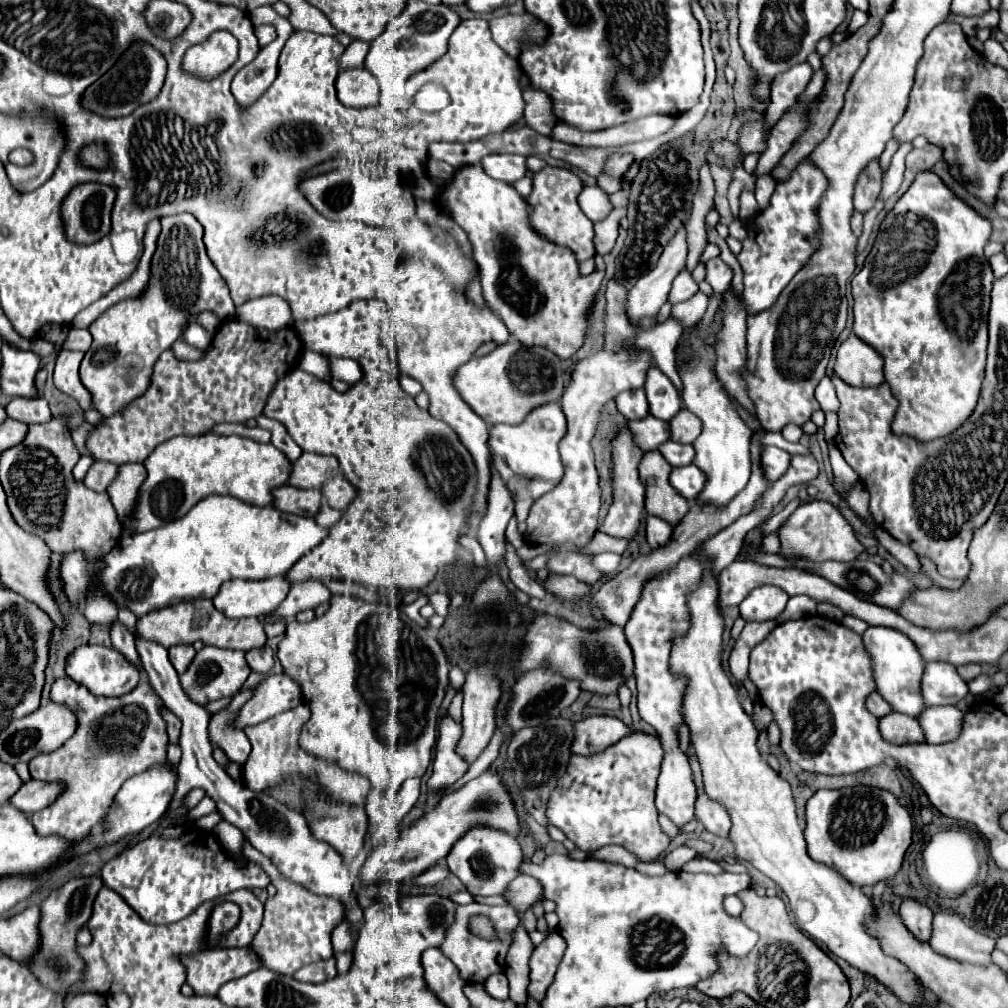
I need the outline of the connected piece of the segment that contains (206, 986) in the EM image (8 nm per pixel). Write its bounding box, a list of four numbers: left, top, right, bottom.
[182,947,260,997]

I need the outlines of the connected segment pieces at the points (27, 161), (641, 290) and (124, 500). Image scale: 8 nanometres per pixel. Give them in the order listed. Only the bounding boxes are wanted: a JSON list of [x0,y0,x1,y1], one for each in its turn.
[[8,149,34,167],[626,231,686,327],[108,463,146,521]]

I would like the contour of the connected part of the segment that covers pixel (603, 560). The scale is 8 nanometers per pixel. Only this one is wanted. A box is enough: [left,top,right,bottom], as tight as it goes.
[596,553,622,575]

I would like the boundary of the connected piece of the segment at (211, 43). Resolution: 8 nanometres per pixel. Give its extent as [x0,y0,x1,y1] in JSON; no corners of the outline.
[182,31,238,81]

